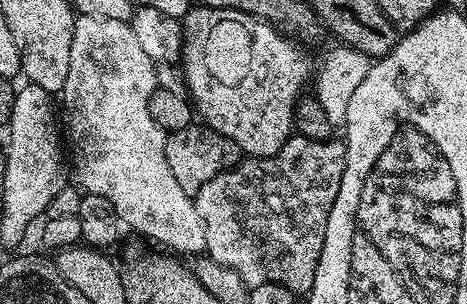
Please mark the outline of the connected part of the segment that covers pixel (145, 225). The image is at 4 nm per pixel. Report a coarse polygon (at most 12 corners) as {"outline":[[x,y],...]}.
{"outline":[[130,23],[77,30],[73,176],[128,229],[206,253],[165,162],[155,61]]}

